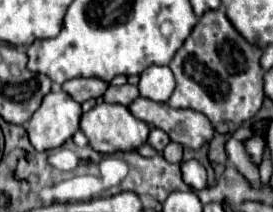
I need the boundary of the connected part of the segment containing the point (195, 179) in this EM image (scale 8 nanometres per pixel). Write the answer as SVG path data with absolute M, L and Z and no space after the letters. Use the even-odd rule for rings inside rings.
M189 160L181 166L183 170L183 180L185 184L189 184L191 188L195 190L201 190L207 186L207 174L205 174L205 168L197 162L197 160Z

